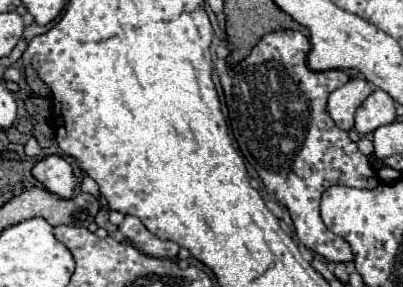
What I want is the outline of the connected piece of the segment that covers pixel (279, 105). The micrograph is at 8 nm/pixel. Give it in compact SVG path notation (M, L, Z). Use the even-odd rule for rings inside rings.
M274 31L264 35L252 53L238 63L236 69L220 75L220 83L226 95L228 119L236 143L246 157L246 161L258 171L266 189L274 193L274 197L288 207L290 217L296 227L296 235L300 243L318 253L328 263L350 263L354 261L354 253L350 245L334 235L324 221L320 219L320 195L332 185L346 185L358 189L376 189L378 177L374 175L368 157L362 155L354 141L350 141L348 133L338 129L334 121L326 115L328 95L342 87L350 77L344 71L312 71L306 67L306 57L310 51L310 41L300 31Z

